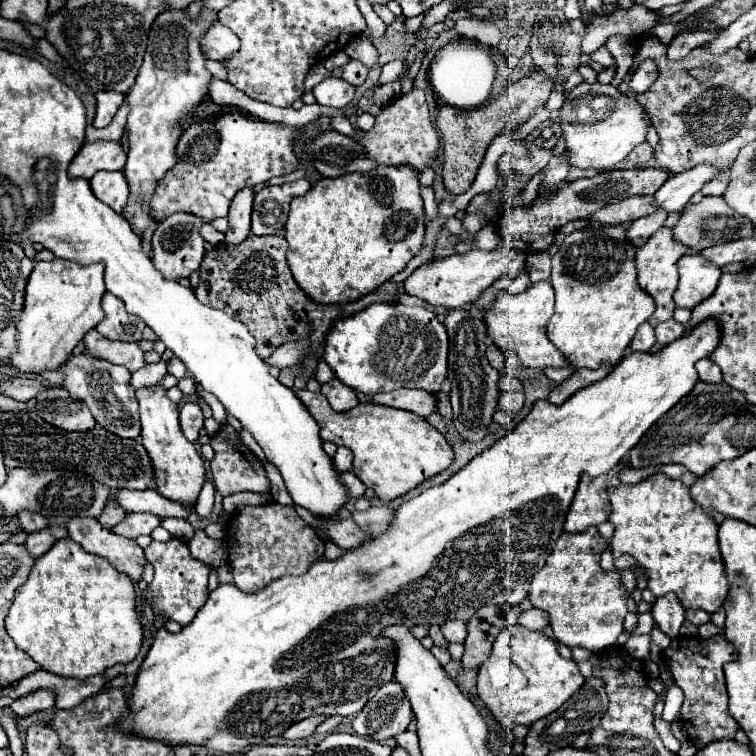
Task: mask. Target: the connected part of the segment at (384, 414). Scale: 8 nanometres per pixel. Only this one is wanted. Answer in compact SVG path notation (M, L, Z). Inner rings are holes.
M306 388L294 392L318 422L320 438L336 446L348 446L354 452L352 472L376 492L376 498L384 502L394 500L416 488L420 482L444 472L454 460L454 450L444 434L418 414L372 402L358 404L356 408L340 414L330 408L328 400L320 392L310 392Z

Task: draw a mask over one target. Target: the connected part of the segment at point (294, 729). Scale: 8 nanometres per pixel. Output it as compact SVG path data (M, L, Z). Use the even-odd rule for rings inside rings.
M314 716L314 718L306 718L306 720L302 720L302 722L296 722L294 726L290 726L290 728L284 732L284 738L288 738L288 740L308 738L308 736L314 734L314 730L318 728L318 724L322 724L324 720L326 720L326 716L322 716L322 718Z

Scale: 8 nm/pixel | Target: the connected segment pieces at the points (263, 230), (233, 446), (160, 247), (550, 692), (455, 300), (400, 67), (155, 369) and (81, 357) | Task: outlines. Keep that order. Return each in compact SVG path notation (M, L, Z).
M306 178L284 182L280 186L266 186L264 190L260 190L254 198L252 208L252 234L282 234L292 198L304 196L308 190L310 182Z
M222 426L222 430L216 436L212 436L210 446L214 448L214 460L210 462L212 480L214 480L216 490L222 496L228 496L228 494L234 494L234 492L244 492L244 490L260 492L260 494L270 492L270 482L266 478L262 462L242 444L242 440L238 438L238 434L232 426Z
M176 212L158 224L152 236L152 262L154 262L154 268L160 270L160 274L166 280L190 278L190 274L200 268L200 262L204 256L204 240L198 234L200 224L202 224L200 218L186 212Z
M514 624L506 630L500 632L492 646L490 658L480 666L478 670L478 696L482 702L490 708L496 720L505 728L510 728L513 724L524 724L530 726L536 720L552 714L558 710L584 682L584 676L580 674L578 666L574 660L564 660L558 654L558 646L552 638L544 636L542 632L528 630L522 624Z
M496 248L492 252L486 250L472 250L466 254L452 254L448 258L434 260L432 264L416 268L404 282L406 294L418 296L434 306L444 308L460 308L466 304L472 304L474 298L478 298L488 286L492 286L494 280L500 276L518 278L522 268L526 266L526 254L520 254L514 248Z
M392 60L392 62L384 64L384 66L382 66L382 74L380 74L380 84L398 80L404 70L406 70L406 62L404 62L404 60Z
M166 350L161 355L161 361L159 363L147 364L144 368L132 373L130 384L135 388L141 388L144 386L152 386L157 384L167 373L167 364L173 357L171 350Z
M72 354L66 364L58 368L64 374L62 388L86 404L94 416L94 420L106 428L108 432L120 438L138 438L140 436L140 418L138 418L138 402L134 396L134 388L128 384L130 372L124 366L110 364L106 360L94 358L90 354Z

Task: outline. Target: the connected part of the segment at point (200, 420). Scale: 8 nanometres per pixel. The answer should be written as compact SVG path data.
M188 402L180 408L180 426L190 442L198 440L198 432L204 426L204 414L196 402Z

